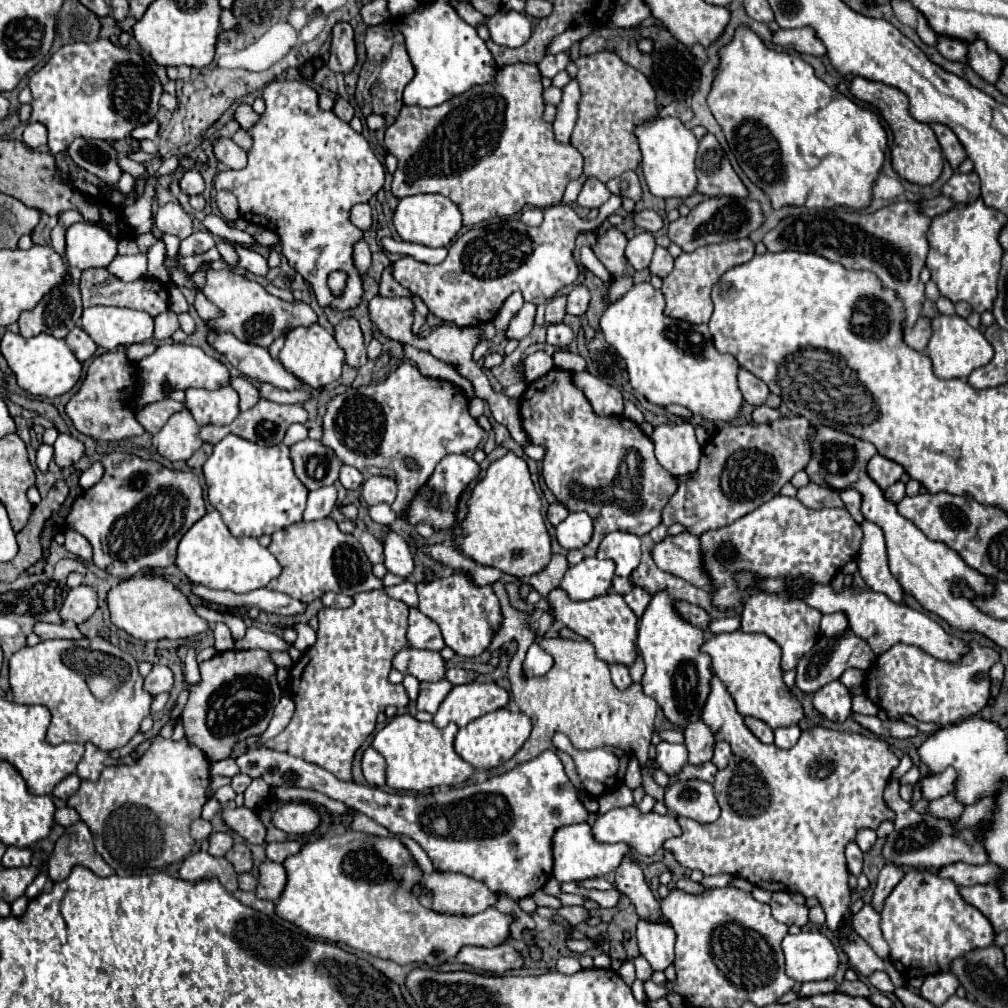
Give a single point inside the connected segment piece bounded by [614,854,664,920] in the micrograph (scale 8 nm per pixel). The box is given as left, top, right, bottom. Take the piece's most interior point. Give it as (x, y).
(628, 878)

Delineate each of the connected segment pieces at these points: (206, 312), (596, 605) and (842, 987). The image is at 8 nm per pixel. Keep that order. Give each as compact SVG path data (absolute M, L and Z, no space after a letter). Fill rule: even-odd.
M198 290L196 292L196 300L194 300L194 308L196 308L196 312L198 312L198 316L202 318L202 320L208 320L208 318L216 318L216 316L220 316L220 310Z
M554 588L548 594L548 604L554 612L554 618L558 622L562 622L564 626L568 626L570 630L574 630L576 634L584 636L586 640L590 640L596 646L596 656L608 664L620 662L630 666L636 658L636 616L634 612L628 608L628 604L624 604L624 598L620 594L604 594L604 596L596 596L592 600L582 600L582 602L574 602L568 598L568 594L562 588Z
M842 980L842 982L838 982L838 990L848 994L848 996L864 996L864 998L870 996L870 990L868 990L868 986L862 980L856 980L856 982Z

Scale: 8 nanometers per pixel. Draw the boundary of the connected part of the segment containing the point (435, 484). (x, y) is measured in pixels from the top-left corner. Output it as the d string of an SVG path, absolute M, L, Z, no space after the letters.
M448 454L446 458L440 460L436 466L434 474L426 482L426 486L418 492L418 496L412 500L408 508L408 524L418 524L418 522L428 522L434 526L434 530L448 530L454 526L456 518L456 504L462 494L462 490L480 474L480 466L468 456L468 454Z

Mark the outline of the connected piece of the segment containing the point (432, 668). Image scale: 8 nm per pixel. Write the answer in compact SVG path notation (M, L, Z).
M406 646L404 650L400 650L394 660L392 666L396 670L400 670L402 674L410 674L414 678L418 678L420 682L438 682L444 678L444 670L446 670L446 662L442 660L442 656L438 652L432 650L418 650L412 646Z

